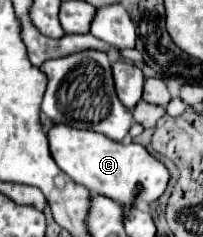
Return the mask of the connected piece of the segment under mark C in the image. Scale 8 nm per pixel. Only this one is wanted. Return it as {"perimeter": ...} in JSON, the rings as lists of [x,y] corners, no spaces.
{"perimeter":[[[52,125],[48,141],[58,167],[76,183],[84,185],[92,195],[110,197],[120,205],[148,205],[156,201],[168,185],[168,169],[138,143],[116,143],[100,133],[80,131],[68,125]]]}

